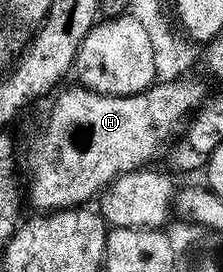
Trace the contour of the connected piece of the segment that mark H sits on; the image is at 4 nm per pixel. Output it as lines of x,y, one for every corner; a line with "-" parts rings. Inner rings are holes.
184,75
173,81
157,81
142,93
132,93
129,97
108,97
93,89
76,88
62,88
52,98
53,110
49,113
49,122
46,123
45,130
30,143
29,150
25,153
25,169
29,172
27,201
37,211
84,206
93,196
94,200
105,192
121,174
152,166
155,162
153,160
161,152
162,156
174,144
183,126
207,100
204,83
196,81
193,75

